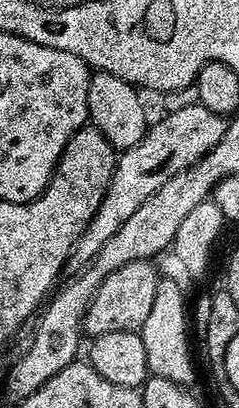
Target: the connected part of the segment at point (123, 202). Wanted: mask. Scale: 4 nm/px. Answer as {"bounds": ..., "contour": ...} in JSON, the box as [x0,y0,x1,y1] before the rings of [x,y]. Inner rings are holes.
{"bounds":[65,104,218,273],"contour":[[[196,104],[177,111],[164,113],[161,118],[147,128],[143,139],[138,144],[123,150],[115,160],[113,175],[108,189],[105,191],[96,214],[73,245],[65,262],[65,268],[76,273],[89,266],[91,260],[98,255],[100,249],[107,243],[108,238],[124,225],[128,217],[139,209],[156,191],[170,180],[176,173],[194,166],[218,144],[218,114]]]}

